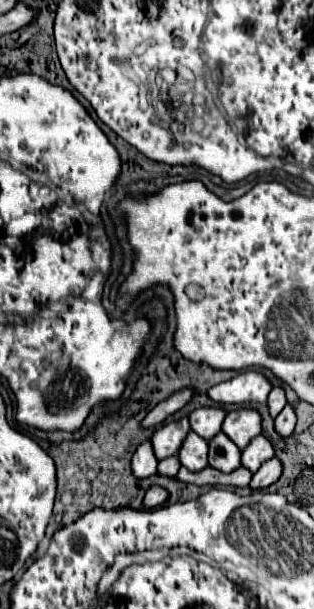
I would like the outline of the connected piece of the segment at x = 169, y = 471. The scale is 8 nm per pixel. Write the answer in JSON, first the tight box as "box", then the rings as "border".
{"box":[158,456,180,476],"border":[[[168,456],[158,464],[158,474],[164,474],[164,476],[176,476],[178,470],[180,470],[178,456]]]}

